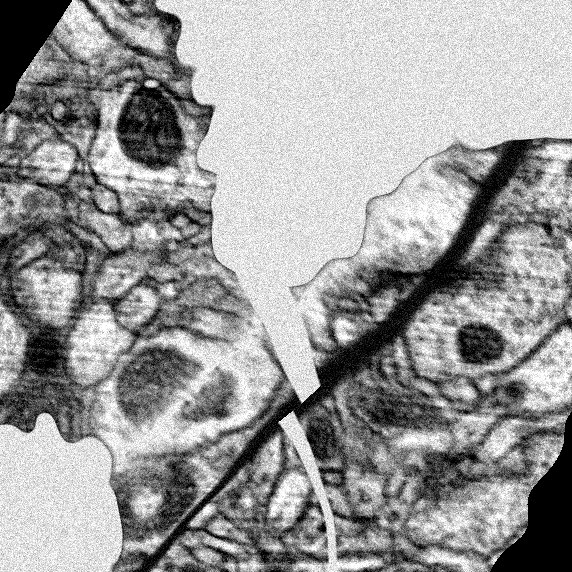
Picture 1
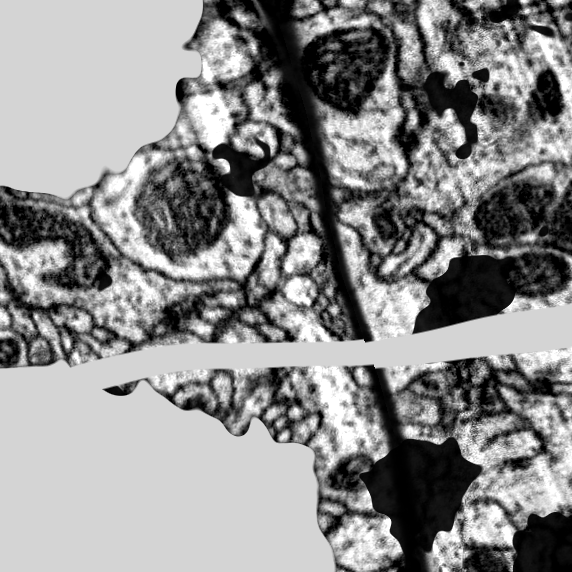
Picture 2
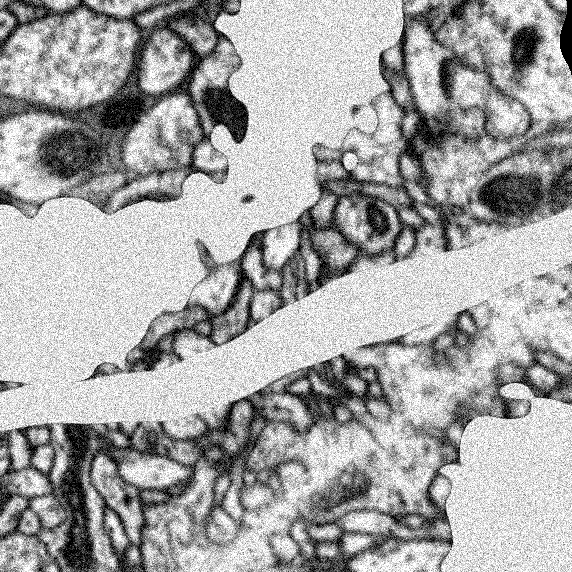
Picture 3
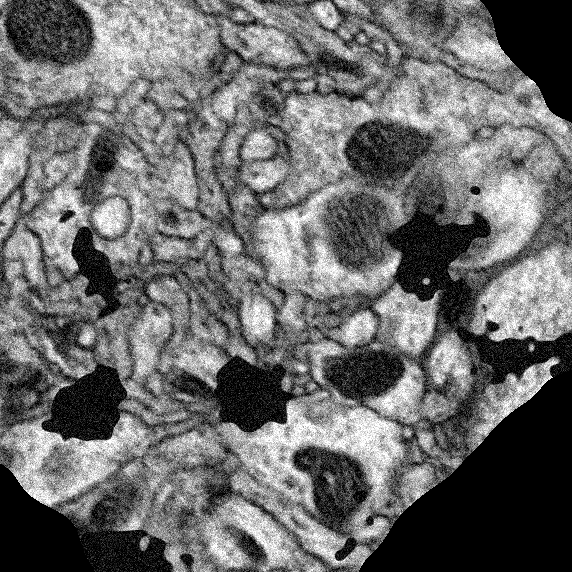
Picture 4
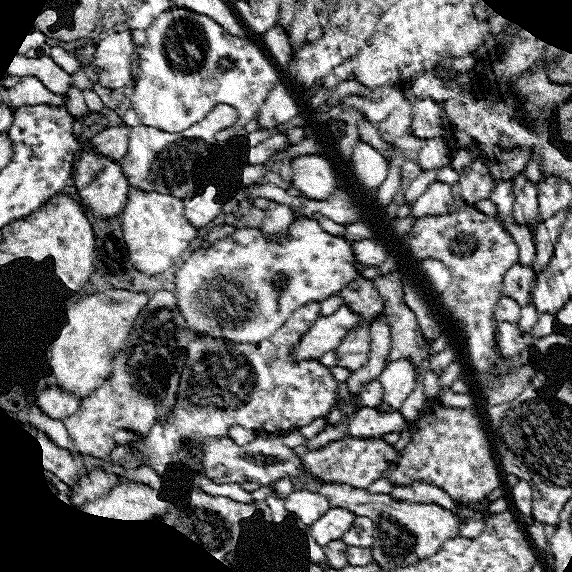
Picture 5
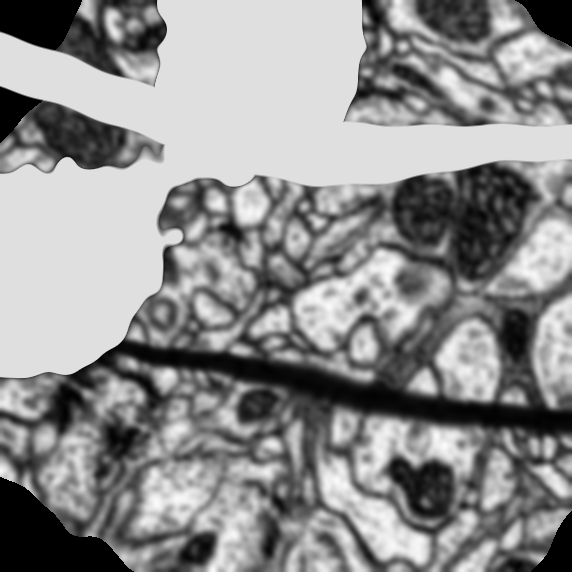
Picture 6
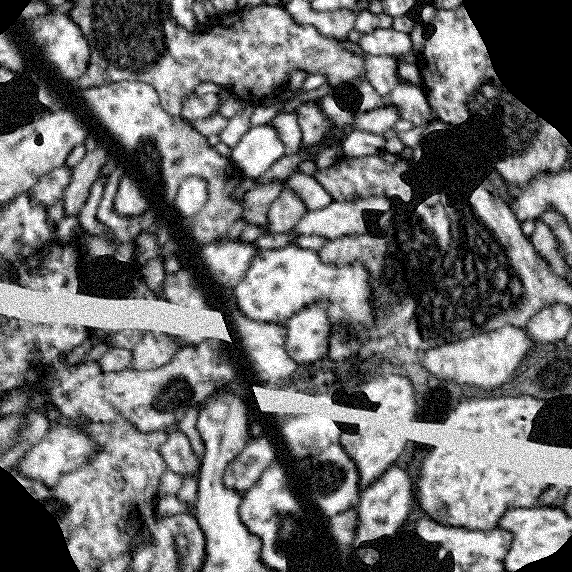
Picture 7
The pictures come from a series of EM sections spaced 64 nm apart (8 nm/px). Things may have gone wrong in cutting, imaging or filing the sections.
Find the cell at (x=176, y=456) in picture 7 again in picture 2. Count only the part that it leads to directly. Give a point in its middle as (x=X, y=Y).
(x=551, y=296)

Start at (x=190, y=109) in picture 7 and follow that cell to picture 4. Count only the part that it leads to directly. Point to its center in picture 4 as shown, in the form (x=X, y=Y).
(x=162, y=91)

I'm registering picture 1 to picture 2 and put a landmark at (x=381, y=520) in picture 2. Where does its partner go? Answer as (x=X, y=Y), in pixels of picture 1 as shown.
(x=538, y=356)

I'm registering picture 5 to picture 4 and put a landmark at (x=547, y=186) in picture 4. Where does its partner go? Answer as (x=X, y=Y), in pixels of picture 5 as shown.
(x=46, y=393)

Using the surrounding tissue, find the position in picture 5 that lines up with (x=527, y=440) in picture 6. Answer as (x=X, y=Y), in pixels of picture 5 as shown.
(x=95, y=96)

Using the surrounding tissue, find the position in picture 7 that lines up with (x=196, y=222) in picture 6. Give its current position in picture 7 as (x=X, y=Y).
(x=201, y=147)

